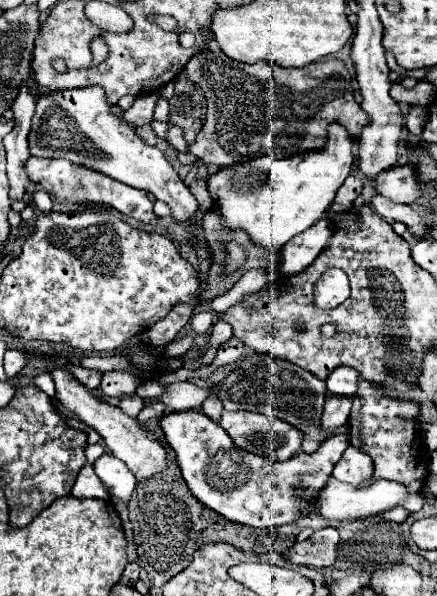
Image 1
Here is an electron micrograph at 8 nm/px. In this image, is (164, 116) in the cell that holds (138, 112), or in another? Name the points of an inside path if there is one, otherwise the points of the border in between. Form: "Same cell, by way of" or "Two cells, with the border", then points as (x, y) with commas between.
Two cells, with the border (154, 119), (156, 104), (158, 103), (157, 93)

